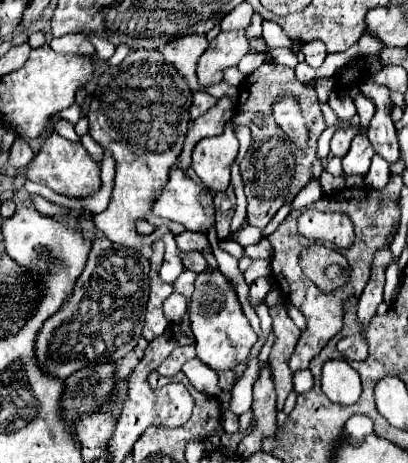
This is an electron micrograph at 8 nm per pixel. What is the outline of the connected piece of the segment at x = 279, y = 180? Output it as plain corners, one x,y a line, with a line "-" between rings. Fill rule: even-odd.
262,63
254,73
250,73
240,85
246,85
240,89
240,101
238,111
232,119
232,127
248,125
252,131
252,143
242,159
242,179
246,187
246,199
248,199
248,223
254,227
266,227
270,219
276,215
276,211
290,199
296,197
296,193
306,185
308,179
318,177
322,173
322,165
316,159
316,143
320,133
326,129
324,115
318,107
316,91
308,87
306,83
298,81
294,75
294,69
288,69
280,63
-
278,93
294,93
294,95
306,95
306,123
310,131
310,147
306,151
300,151
294,143
290,143
278,123
272,117
272,103
278,97

